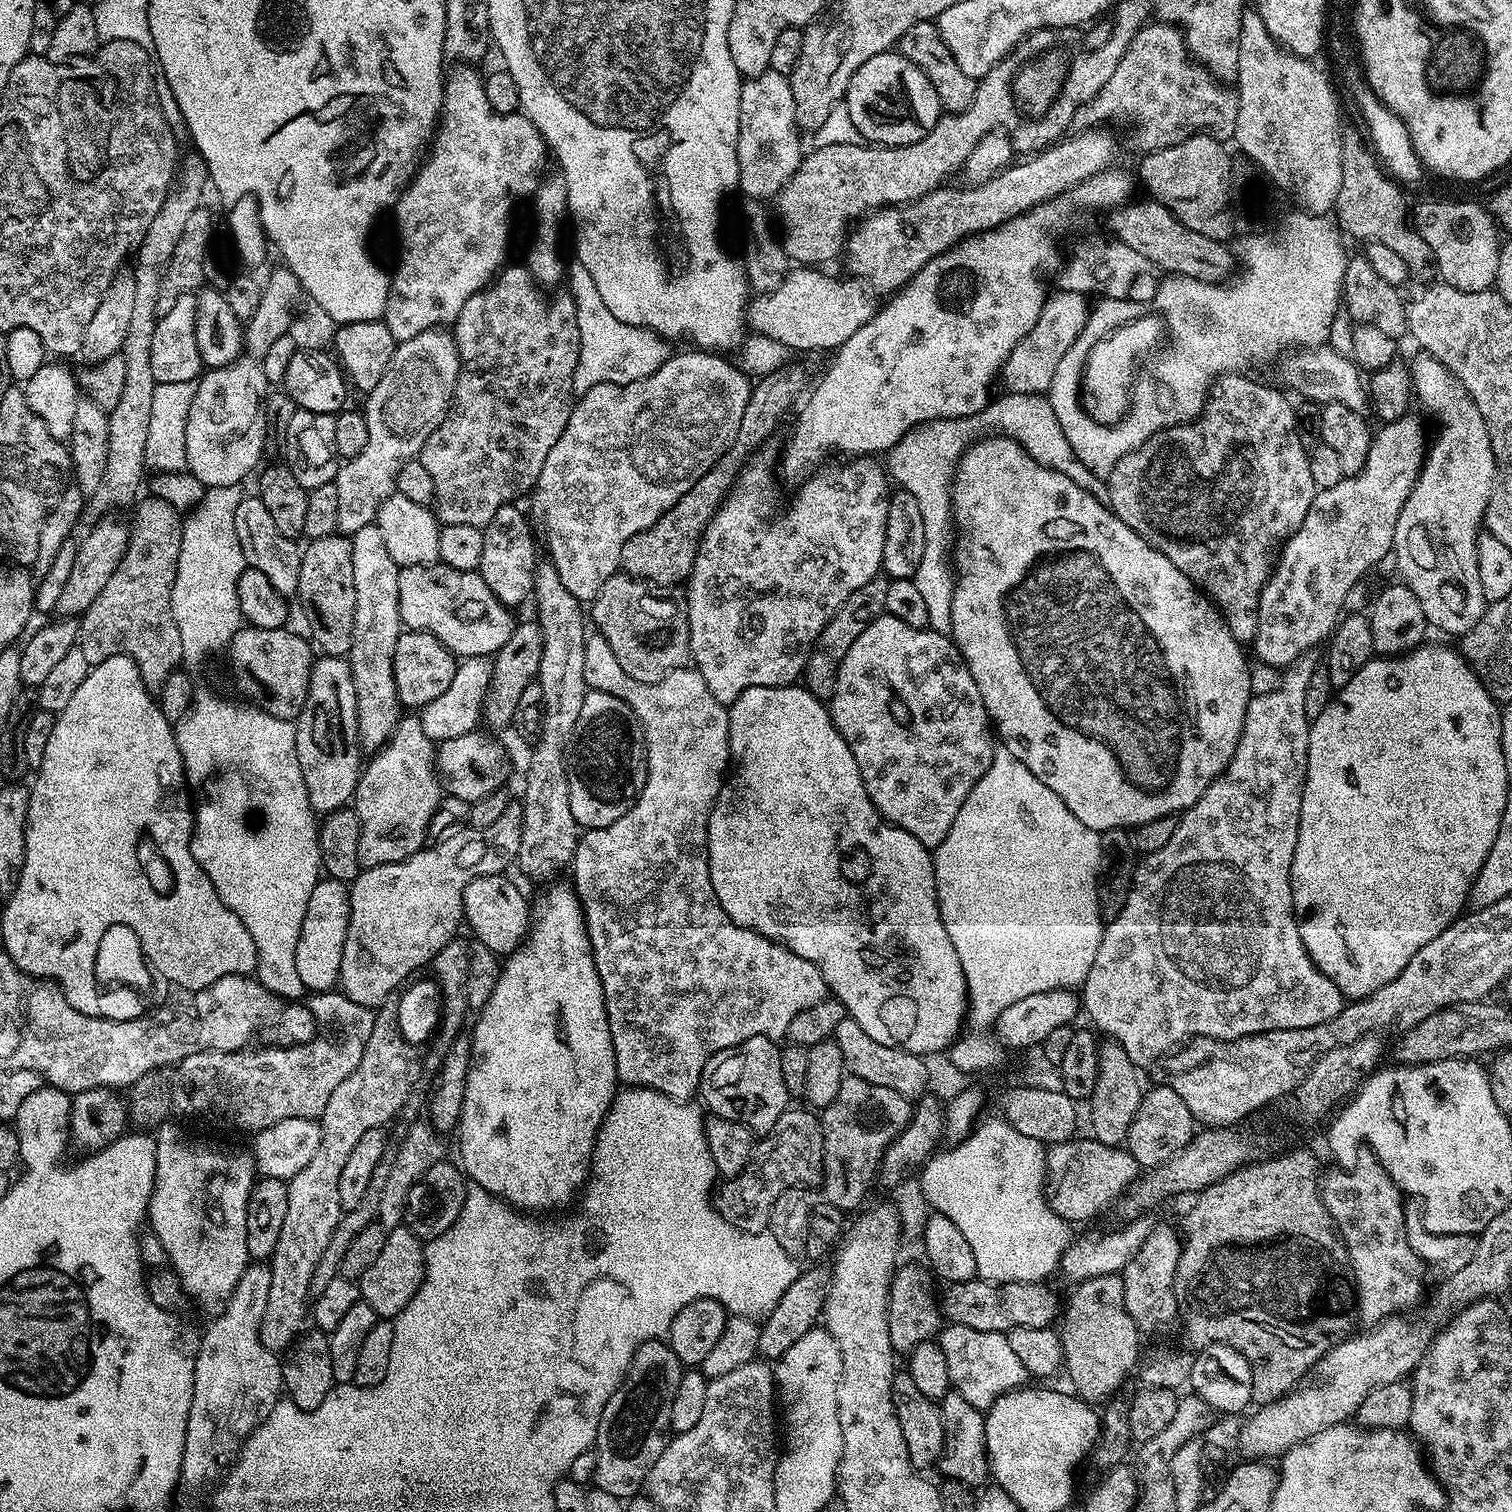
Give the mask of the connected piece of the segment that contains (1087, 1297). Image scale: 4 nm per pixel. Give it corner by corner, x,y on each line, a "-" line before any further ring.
1119,1275
1095,1276
1089,1280
1081,1280
1075,1285
1072,1297
1066,1300
1066,1307
1062,1312
1062,1324
1064,1320
1064,1332
1059,1333
1060,1347
1062,1349
1062,1368
1072,1379
1075,1395
1089,1402
1108,1402
1117,1395
1128,1376
1128,1371
1137,1367
1142,1356
1140,1339
1142,1333
1137,1328
1134,1318
1124,1305
1124,1281

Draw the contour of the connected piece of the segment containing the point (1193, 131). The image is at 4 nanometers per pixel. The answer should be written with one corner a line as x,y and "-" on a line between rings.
1149,22
1134,34
1122,62
1110,74
1110,82
1093,100
1086,102
1076,112
1075,127
1080,130
1092,130
1097,126
1108,126
1111,120
1132,120
1132,144
1147,154
1174,146
1190,136
1207,134
1221,142
1228,142
1235,137
1238,122
1238,102
1236,93
1227,83
1221,82
1202,64
1196,63
1188,54
1184,45
1184,34
1174,24

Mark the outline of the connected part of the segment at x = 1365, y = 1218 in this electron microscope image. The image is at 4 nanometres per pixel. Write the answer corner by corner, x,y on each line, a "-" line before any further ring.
1339,1166
1333,1167
1333,1172
1325,1171
1322,1176
1320,1185
1320,1197
1324,1199
1326,1210
1330,1214
1333,1224
1336,1226
1337,1232
1340,1233
1340,1239
1344,1241
1344,1245
1348,1248
1348,1261
1352,1263
1352,1275
1356,1282
1356,1294
1358,1297
1358,1316
1361,1321
1365,1320
1365,1325
1375,1326
1381,1320
1388,1316
1407,1313
1420,1300
1420,1295
1424,1292
1424,1272
1426,1273
1426,1265
1423,1260
1418,1258
1418,1254
1414,1250
1414,1246
1410,1246
1408,1235
1406,1234
1406,1222
1404,1221
1404,1205
1406,1203
1405,1193
1400,1191
1398,1185
1386,1175
1377,1174
1377,1176
1355,1176
1355,1171
1345,1170

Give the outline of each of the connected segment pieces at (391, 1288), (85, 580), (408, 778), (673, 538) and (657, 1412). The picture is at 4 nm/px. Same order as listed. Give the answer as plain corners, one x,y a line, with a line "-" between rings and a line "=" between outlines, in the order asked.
406,1226
387,1229
388,1237
382,1242
378,1258
361,1274
358,1281
360,1299
365,1300
377,1317
394,1318
418,1294
424,1281
424,1244
=
100,518
96,525
85,534
76,544
74,554
74,567
70,570
66,587
62,590
62,595
58,597
58,606
55,615
60,618
79,618
84,615
84,611
98,598
98,594
110,582
110,577
114,575
114,570
122,562
122,558
128,549
128,537
130,528
127,523
120,520
108,520
112,518
=
404,714
392,737
363,765
354,807
360,823
358,858
361,869
404,860
425,847
428,827
442,799
436,766
437,745
422,730
419,715
=
792,367
778,368
755,381
750,402
746,404
746,411
742,414
738,438
728,447
722,459
710,471
702,474
702,478
698,478
698,482
694,482
690,490
686,490
686,494
682,494
682,498
678,498
678,502
674,502
674,506
670,506
670,510
666,510
666,514
662,514
662,518
654,522
654,526
634,534
634,538
630,538
626,546
622,546
620,563
627,575
648,580
651,584
663,585
665,568
670,579
687,581
700,545
700,535
732,491
732,485
736,483
737,476
749,459
747,456
779,426
780,419
787,414
796,395
805,391
803,370
=
660,1338
649,1340
632,1355
624,1381
618,1386
618,1390
614,1390
610,1402
606,1402
606,1410
602,1410
602,1422
598,1422
598,1434
594,1445
595,1487
606,1490
606,1494
614,1494
622,1501
641,1495
654,1462
658,1462
662,1450
666,1450
670,1439
670,1406
674,1406
674,1393
678,1391
681,1371
682,1365
671,1344

